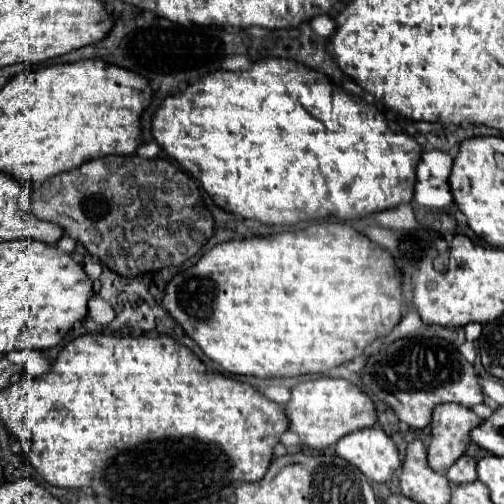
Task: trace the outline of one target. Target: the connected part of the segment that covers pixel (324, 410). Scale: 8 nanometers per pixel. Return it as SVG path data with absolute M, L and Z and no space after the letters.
M320 377L292 387L290 393L292 397L286 405L286 415L290 419L290 431L298 433L302 445L326 449L352 431L376 425L374 401L346 379Z

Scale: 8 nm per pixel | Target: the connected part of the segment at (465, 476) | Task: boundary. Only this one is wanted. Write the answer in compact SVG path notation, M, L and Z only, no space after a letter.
M462 455L446 473L446 477L450 479L452 485L462 485L468 481L478 479L476 475L476 459L470 455Z

